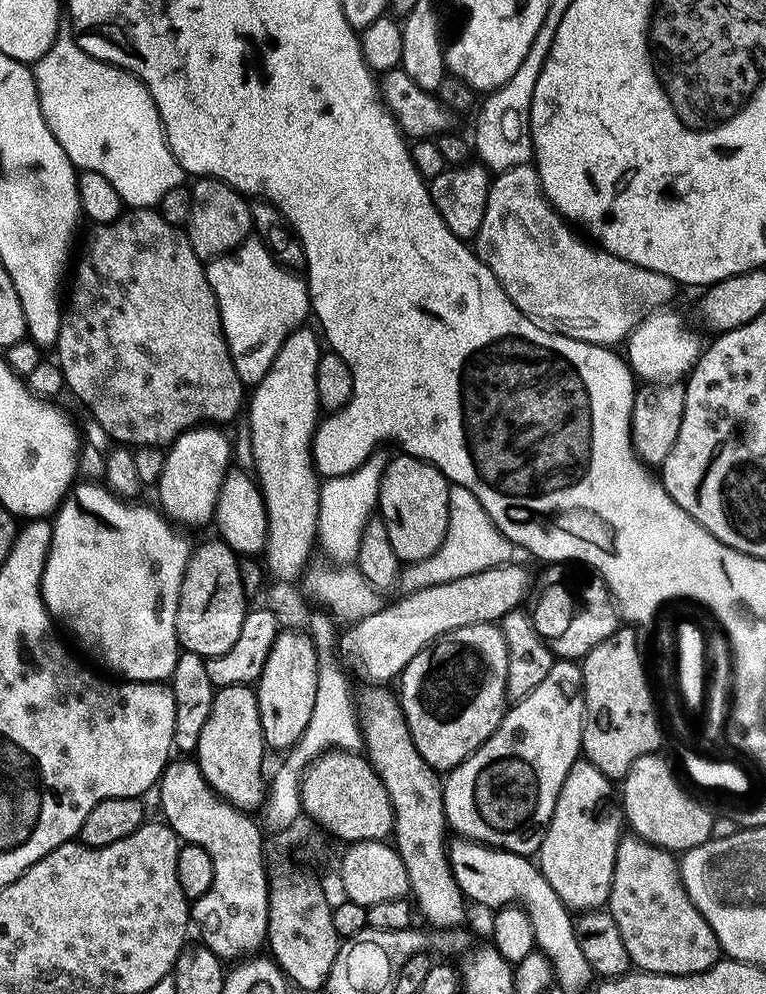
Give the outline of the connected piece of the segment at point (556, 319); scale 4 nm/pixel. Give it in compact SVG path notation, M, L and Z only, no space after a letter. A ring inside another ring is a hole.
M527 163L501 172L493 179L474 251L479 260L490 266L494 278L498 278L502 290L506 290L518 310L531 316L536 323L582 342L616 346L619 340L620 343L627 341L630 333L650 313L673 303L672 295L678 291L678 285L669 276L658 274L658 270L634 266L634 262L626 262L589 242L583 235L576 235L580 235L577 229L546 198L535 167Z

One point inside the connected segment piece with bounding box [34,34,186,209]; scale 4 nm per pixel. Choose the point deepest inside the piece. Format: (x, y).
(104, 118)

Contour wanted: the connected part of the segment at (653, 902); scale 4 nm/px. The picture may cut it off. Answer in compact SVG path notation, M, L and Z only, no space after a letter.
M621 835L606 911L618 922L626 954L639 971L685 976L698 974L721 959L722 949L710 922L702 918L684 888L679 859L641 836Z

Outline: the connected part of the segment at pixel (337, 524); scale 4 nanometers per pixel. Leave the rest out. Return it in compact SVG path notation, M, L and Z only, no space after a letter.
M372 452L366 462L350 474L327 477L320 485L316 542L335 563L352 564L356 561L362 529L379 503L381 476L388 461L383 452Z

